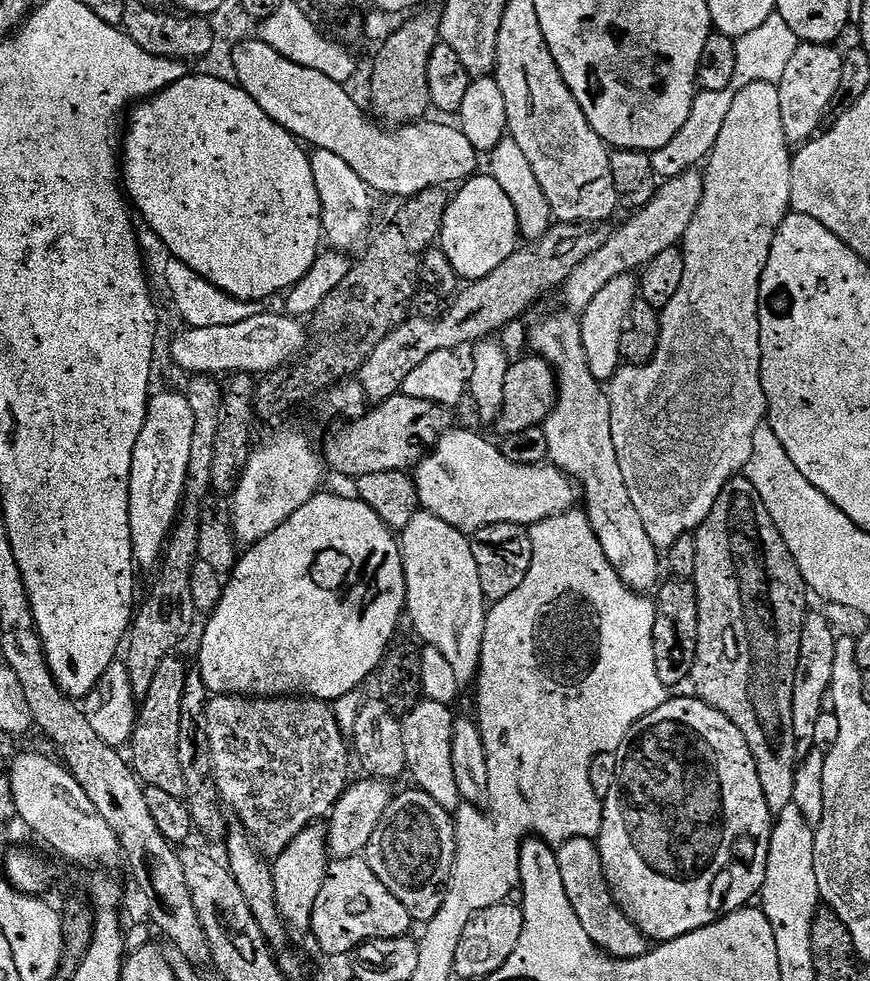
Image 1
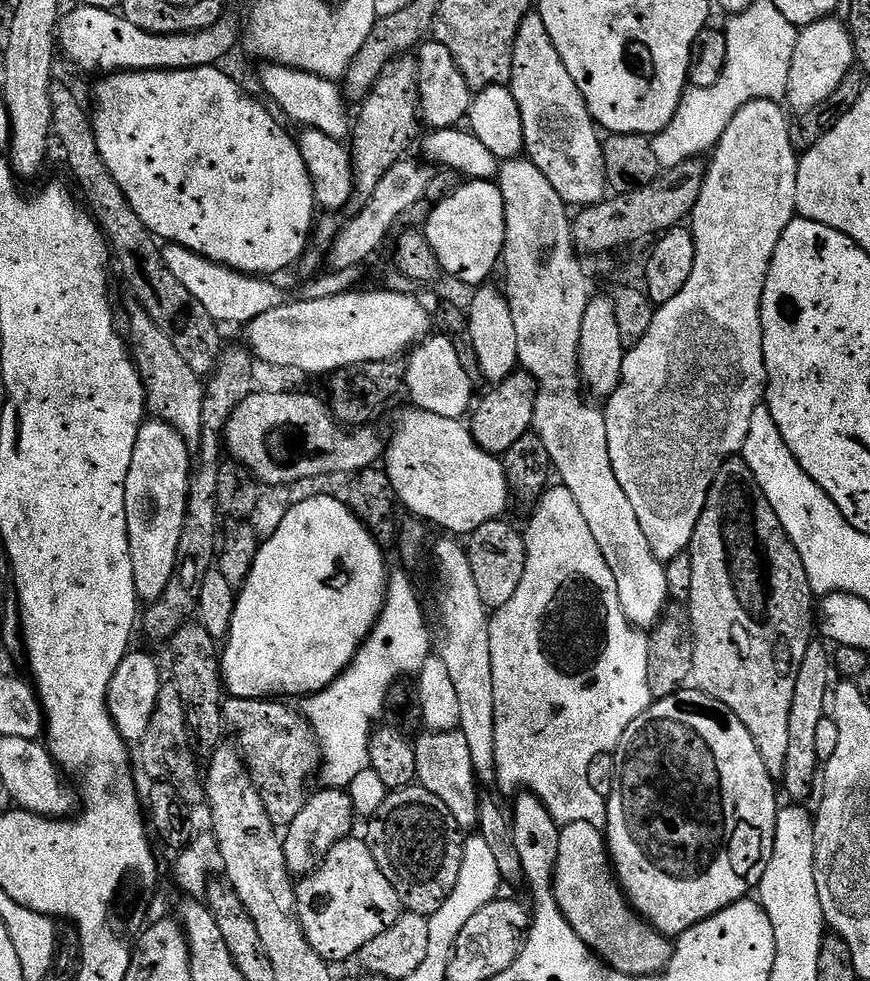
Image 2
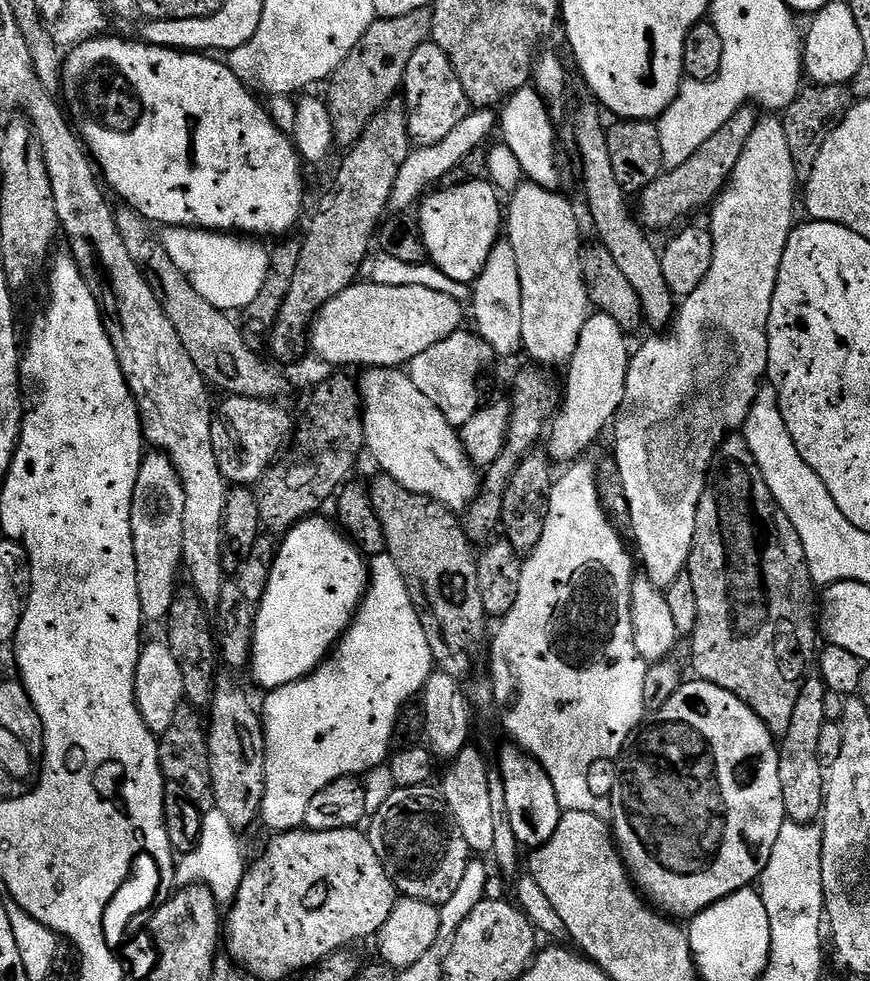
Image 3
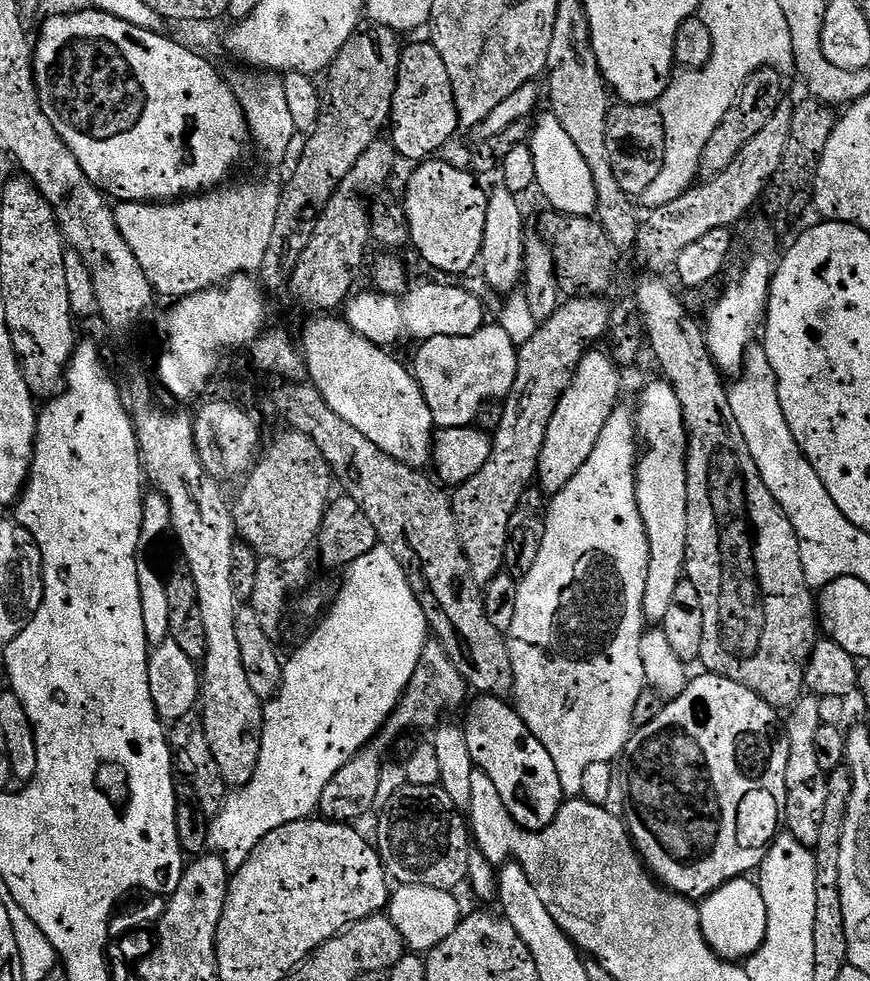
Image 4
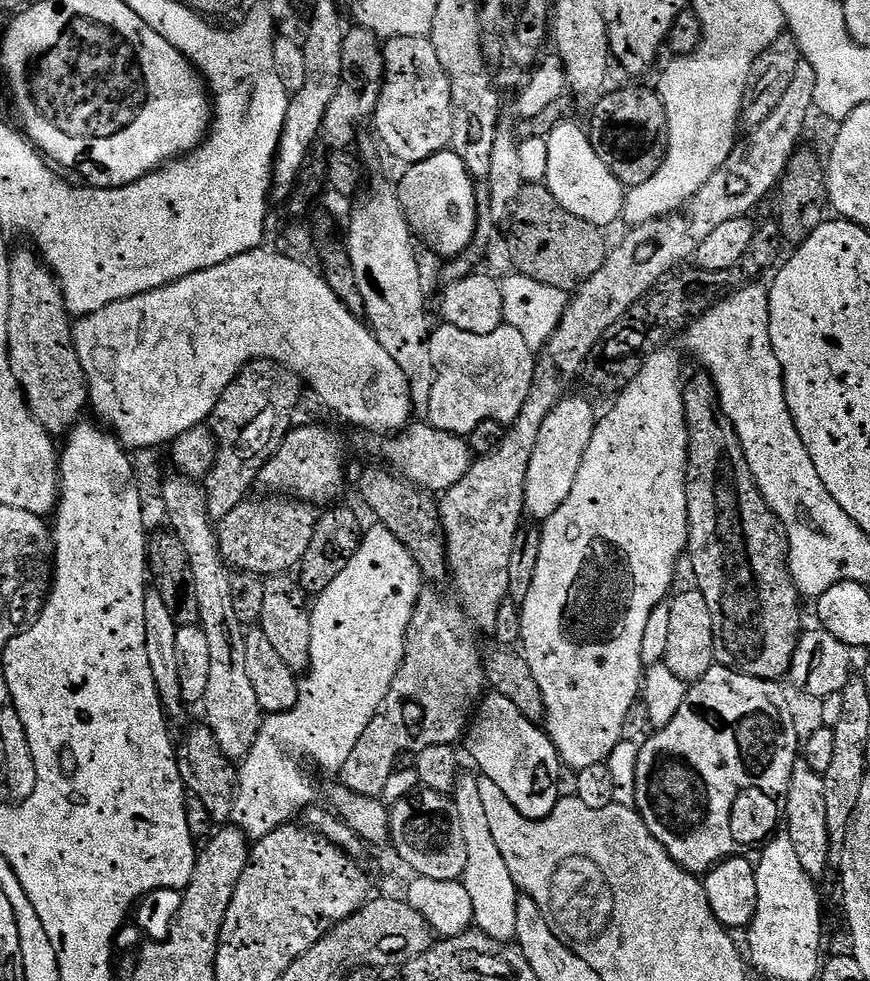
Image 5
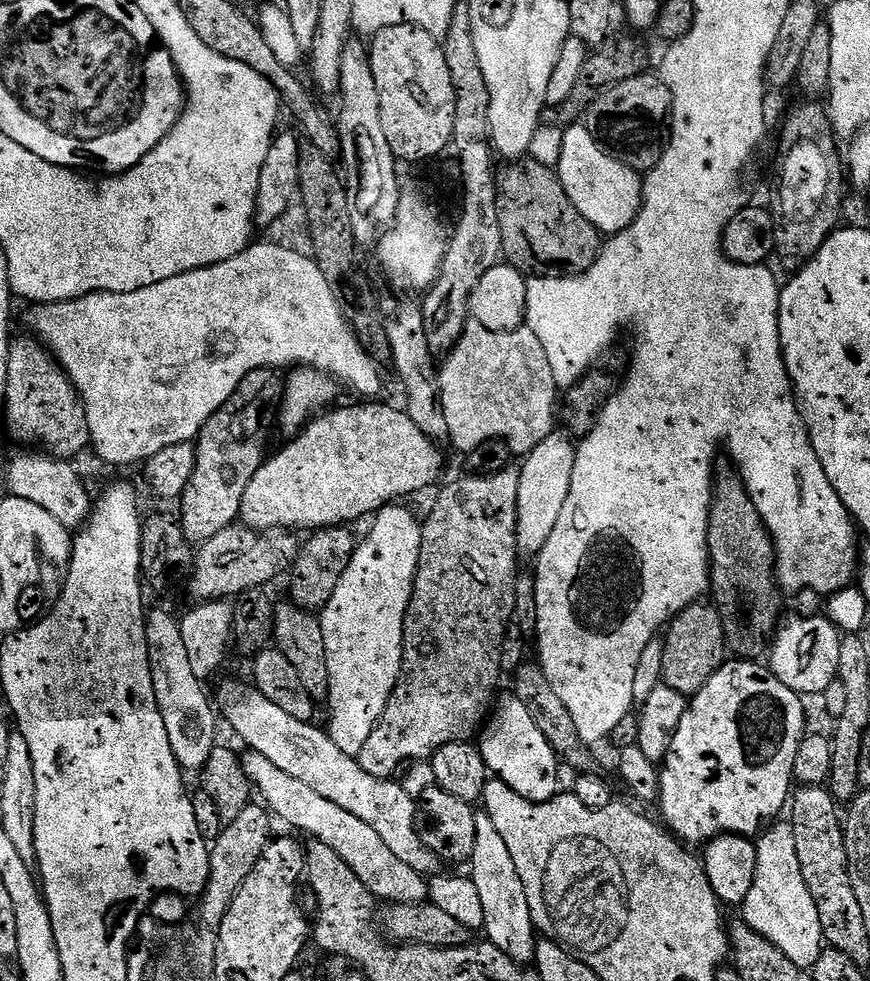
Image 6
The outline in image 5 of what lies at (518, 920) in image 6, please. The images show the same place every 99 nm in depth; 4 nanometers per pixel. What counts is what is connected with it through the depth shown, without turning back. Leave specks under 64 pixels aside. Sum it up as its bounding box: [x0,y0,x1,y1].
[450,775,522,944]

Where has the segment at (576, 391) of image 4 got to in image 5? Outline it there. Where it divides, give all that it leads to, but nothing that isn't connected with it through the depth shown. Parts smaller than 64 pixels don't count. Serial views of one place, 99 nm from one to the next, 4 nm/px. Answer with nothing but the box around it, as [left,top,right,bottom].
[524,396,598,522]

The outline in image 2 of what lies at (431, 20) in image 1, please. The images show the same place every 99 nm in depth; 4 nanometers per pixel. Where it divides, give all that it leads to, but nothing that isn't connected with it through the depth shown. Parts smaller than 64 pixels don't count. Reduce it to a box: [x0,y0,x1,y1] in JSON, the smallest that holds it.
[350,54,422,198]

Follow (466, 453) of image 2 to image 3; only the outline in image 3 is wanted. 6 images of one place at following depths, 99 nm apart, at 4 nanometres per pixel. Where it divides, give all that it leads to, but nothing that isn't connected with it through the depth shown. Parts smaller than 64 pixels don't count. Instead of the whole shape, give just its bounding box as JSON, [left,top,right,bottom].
[358,368,482,513]

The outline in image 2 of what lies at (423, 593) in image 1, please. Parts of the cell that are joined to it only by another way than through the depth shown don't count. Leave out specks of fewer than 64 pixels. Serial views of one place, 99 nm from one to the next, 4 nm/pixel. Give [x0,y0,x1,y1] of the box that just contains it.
[432,538,497,789]

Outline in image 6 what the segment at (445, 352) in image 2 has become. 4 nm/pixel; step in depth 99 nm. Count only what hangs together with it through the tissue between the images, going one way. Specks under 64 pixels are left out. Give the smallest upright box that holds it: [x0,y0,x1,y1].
[438,323,558,458]

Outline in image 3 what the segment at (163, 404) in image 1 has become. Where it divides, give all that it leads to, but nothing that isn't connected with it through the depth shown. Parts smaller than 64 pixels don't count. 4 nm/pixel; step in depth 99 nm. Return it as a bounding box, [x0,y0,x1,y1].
[130,451,186,622]

